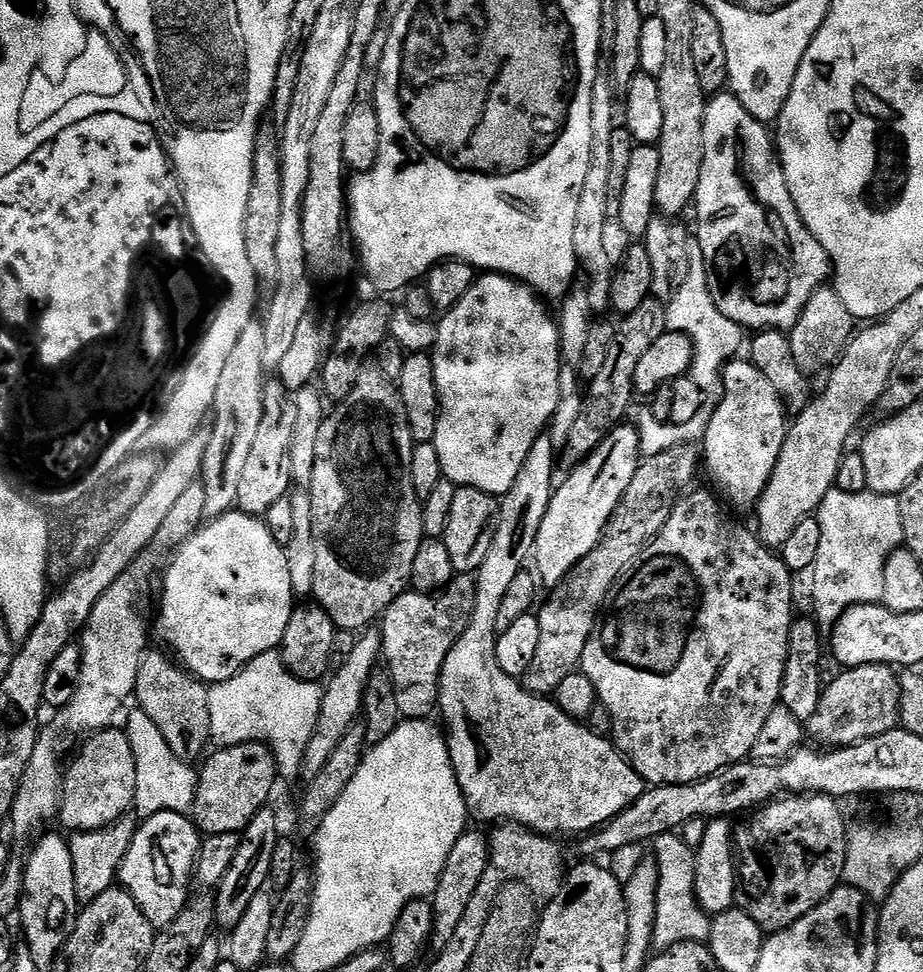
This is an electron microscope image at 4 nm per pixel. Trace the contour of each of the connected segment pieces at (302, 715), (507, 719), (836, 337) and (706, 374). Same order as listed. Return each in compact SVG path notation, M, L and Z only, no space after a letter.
M279 651L258 654L238 675L225 684L213 684L212 739L217 749L239 744L267 744L276 759L281 777L301 775L300 763L306 754L306 742L314 734L322 710L324 688L315 680L300 680L284 665Z
M548 434L539 436L534 442L534 446L530 446L530 454L526 454L526 462L522 462L522 470L518 470L518 478L514 478L514 486L510 486L508 493L500 500L500 521L498 522L498 530L494 534L494 542L490 546L490 554L486 554L486 562L482 562L482 566L474 574L476 581L474 614L470 618L466 630L450 650L450 654L446 654L446 662L442 666L438 712L439 715L444 715L445 725L443 724L443 727L446 729L448 753L452 759L452 765L456 771L456 777L460 783L462 794L465 800L468 801L468 811L471 819L473 821L481 820L484 824L492 824L491 826L499 825L501 822L507 822L509 825L526 828L530 832L537 832L539 836L560 838L559 836L577 835L576 837L579 837L581 834L591 834L603 828L609 820L614 819L619 812L626 810L633 804L633 802L646 791L646 785L640 775L638 775L631 764L628 763L624 753L616 747L611 739L599 736L592 732L591 727L570 719L570 717L557 706L555 699L547 696L533 696L517 677L506 674L506 670L502 670L502 666L498 666L498 658L496 657L498 610L502 607L503 598L505 594L507 594L510 585L514 583L514 578L518 578L518 574L525 571L527 564L524 563L526 563L527 560L529 563L530 557L533 555L536 547L536 539L538 538L538 530L542 526L542 518L546 518L546 510L552 501L552 493L554 491L552 479L556 476L556 464L558 468L558 450L551 444L550 436Z
M835 287L819 288L804 307L800 320L792 327L788 336L794 362L798 362L798 370L802 370L809 378L815 378L819 372L827 373L844 355L857 328L857 321L852 319L850 310L846 310Z
M696 248L693 249L690 256L690 269L686 274L686 279L679 286L678 290L672 295L666 304L666 328L669 332L682 333L686 338L690 338L692 343L692 367L690 375L694 386L698 386L698 390L703 394L705 401L719 401L722 395L722 373L728 366L728 361L741 355L740 347L745 347L746 332L739 324L726 318L724 314L716 306L713 299L710 298L708 288L708 275L705 272L705 258L702 252Z

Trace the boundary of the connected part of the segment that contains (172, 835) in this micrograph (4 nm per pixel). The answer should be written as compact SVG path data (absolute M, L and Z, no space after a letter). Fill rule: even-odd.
M164 812L147 817L137 827L130 850L120 867L118 877L119 883L138 902L142 914L157 930L168 928L178 918L178 914L183 908L187 908L190 903L188 897L188 887L193 887L194 873L196 870L196 859L200 856L200 845L202 843L201 833L195 824L185 813L182 812Z

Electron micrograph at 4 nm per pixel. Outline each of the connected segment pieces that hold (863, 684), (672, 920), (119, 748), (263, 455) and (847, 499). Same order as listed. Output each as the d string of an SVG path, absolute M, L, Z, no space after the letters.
M863 664L857 668L841 671L836 681L829 683L818 702L818 710L814 710L814 718L806 721L806 732L817 740L817 745L825 749L850 748L853 744L861 744L864 740L874 738L878 734L886 734L897 727L900 718L900 682L895 667L886 664Z
M667 832L651 841L654 859L658 866L658 894L656 913L654 914L654 934L652 948L663 950L673 948L675 944L684 942L707 941L712 920L710 916L697 905L695 896L695 860L696 853L689 847L681 835Z
M119 727L95 733L83 741L84 749L76 761L67 765L64 773L64 797L60 799L59 823L69 828L69 833L102 830L129 815L135 802L135 770L131 739Z
M272 378L264 386L264 413L238 485L236 508L248 516L263 518L274 502L285 499L293 487L290 474L290 442L294 438L296 402L282 381Z
M831 491L818 509L822 530L822 543L818 546L816 564L810 570L812 576L812 604L816 607L814 619L821 629L831 629L850 610L859 604L879 604L882 598L882 574L886 570L888 555L904 544L904 531L900 517L900 501L896 496L880 496L876 492L846 494Z

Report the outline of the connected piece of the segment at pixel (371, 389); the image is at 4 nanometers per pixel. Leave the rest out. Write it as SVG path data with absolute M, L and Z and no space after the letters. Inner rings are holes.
M366 366L358 374L358 382L354 390L344 400L335 405L336 408L324 417L322 430L318 430L318 450L314 458L314 478L310 485L312 497L312 521L314 522L314 586L312 596L315 603L330 614L330 618L336 623L337 629L355 633L357 630L367 629L375 625L383 617L384 611L397 600L403 592L409 591L412 583L412 571L414 570L414 557L418 555L418 546L426 538L422 530L422 500L416 495L412 479L410 478L410 458L414 441L408 423L404 417L404 407L400 401L400 393L393 381L387 380L375 366Z

